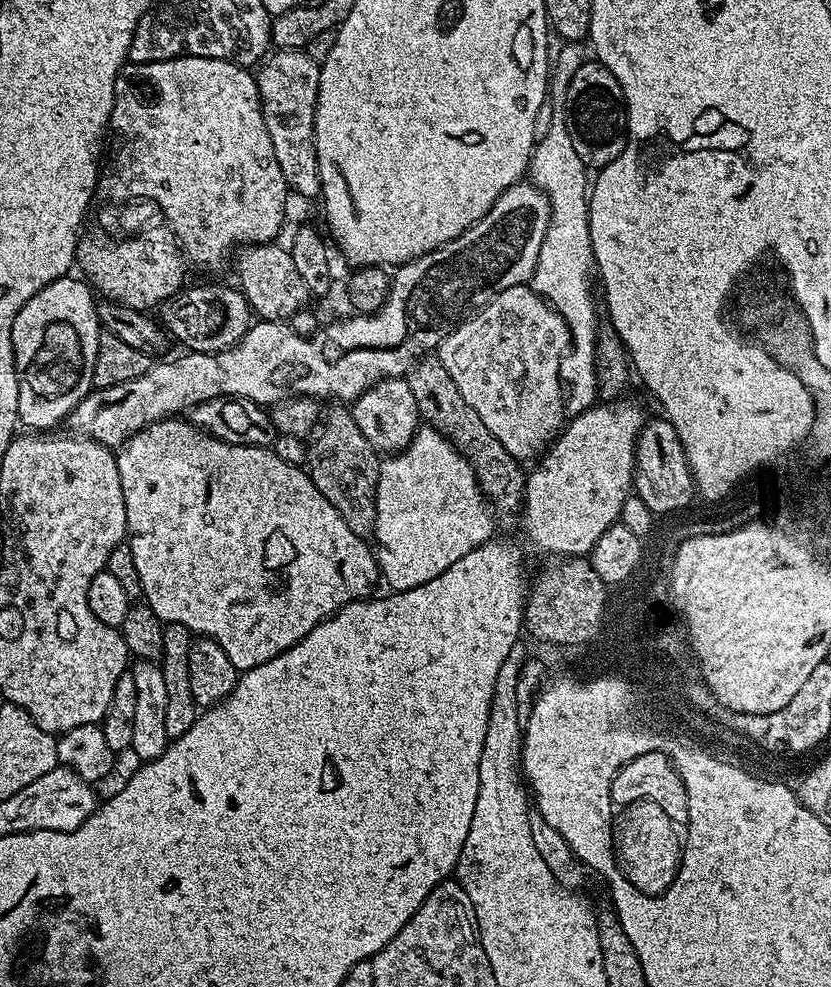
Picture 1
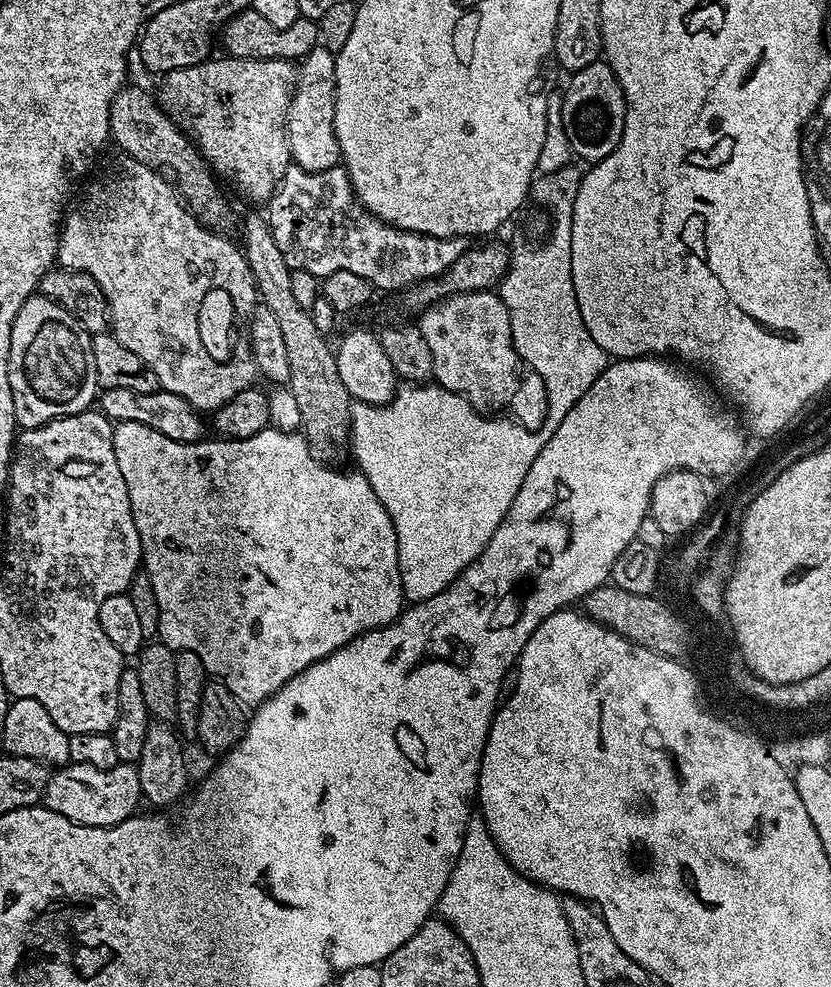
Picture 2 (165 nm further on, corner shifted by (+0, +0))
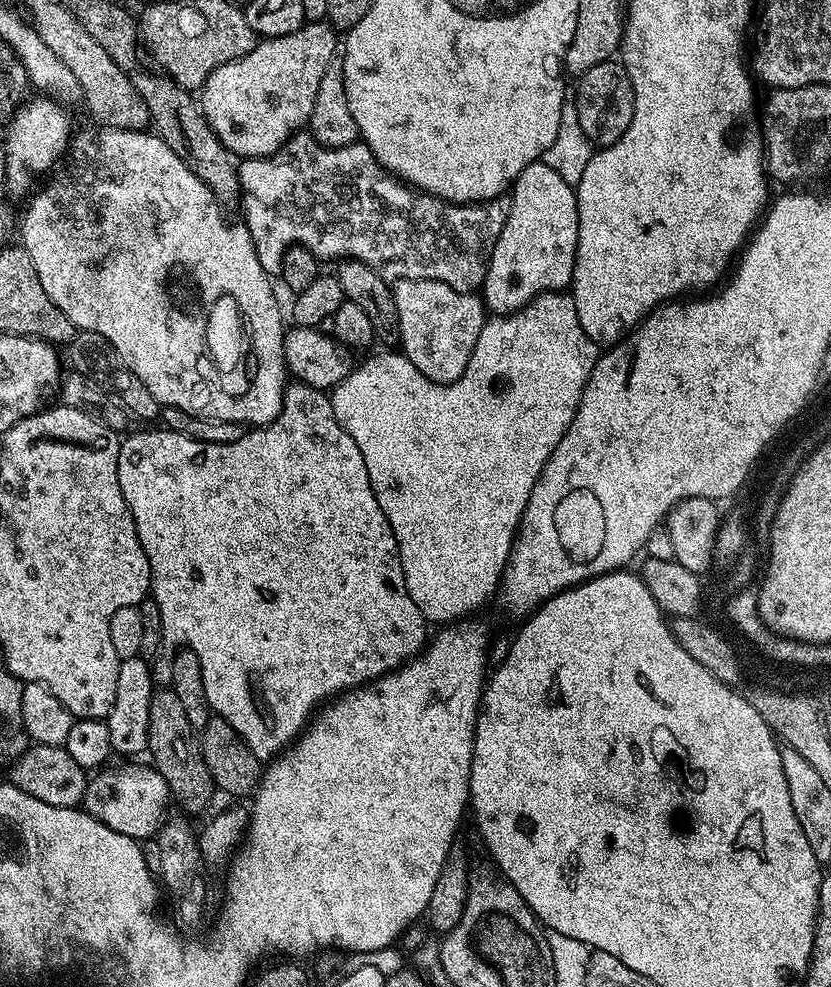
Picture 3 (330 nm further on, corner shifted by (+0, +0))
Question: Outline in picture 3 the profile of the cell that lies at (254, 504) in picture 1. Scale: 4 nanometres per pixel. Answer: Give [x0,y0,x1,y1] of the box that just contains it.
[118,382,430,742]

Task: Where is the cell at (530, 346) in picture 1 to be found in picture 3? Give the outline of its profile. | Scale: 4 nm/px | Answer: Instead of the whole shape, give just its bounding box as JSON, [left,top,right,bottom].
[392,280,486,384]

